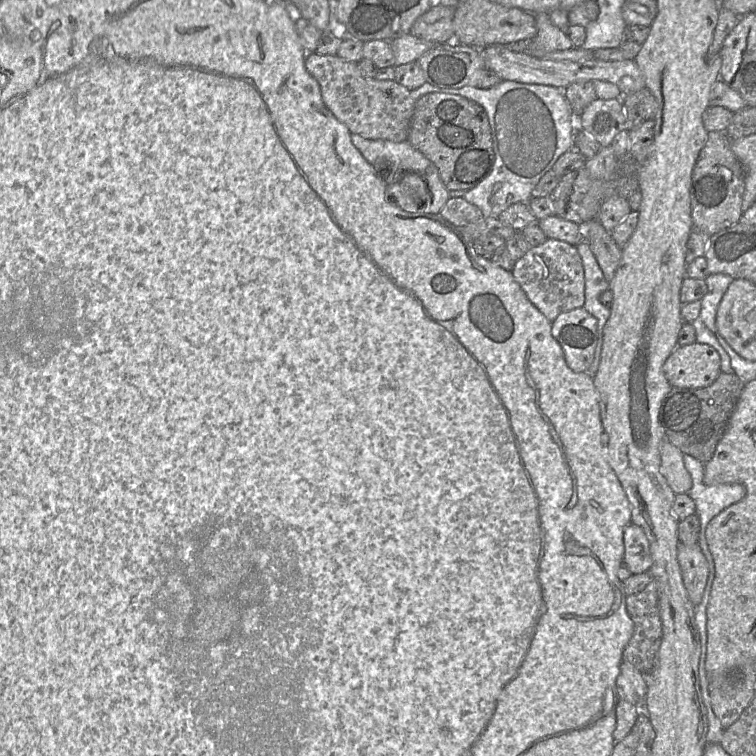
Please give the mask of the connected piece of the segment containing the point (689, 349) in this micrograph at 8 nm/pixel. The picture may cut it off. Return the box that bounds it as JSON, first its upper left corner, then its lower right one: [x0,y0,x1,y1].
[663,344,722,388]

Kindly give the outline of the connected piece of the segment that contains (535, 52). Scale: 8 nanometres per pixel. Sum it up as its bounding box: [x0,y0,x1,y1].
[524,13,574,58]

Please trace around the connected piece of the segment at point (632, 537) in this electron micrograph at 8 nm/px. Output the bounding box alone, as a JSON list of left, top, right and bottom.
[623,523,652,574]

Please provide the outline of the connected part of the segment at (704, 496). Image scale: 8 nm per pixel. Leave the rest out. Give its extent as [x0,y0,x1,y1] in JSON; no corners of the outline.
[683,454,746,529]

